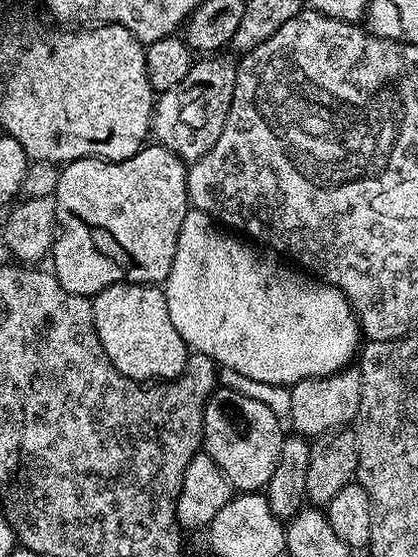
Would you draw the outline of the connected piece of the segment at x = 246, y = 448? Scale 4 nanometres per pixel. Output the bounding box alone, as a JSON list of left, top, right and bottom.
[202,387,284,493]

